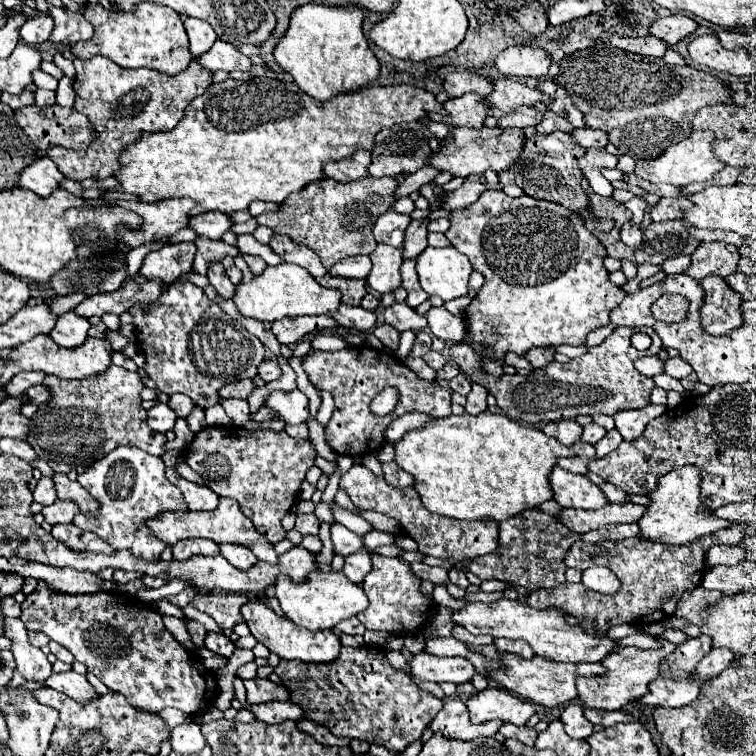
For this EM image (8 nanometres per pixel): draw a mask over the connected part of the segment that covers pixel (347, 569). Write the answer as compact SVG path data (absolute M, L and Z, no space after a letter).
M361 547L357 553L345 557L343 573L353 583L361 583L371 569L373 569L373 565L371 565L371 551L367 547Z

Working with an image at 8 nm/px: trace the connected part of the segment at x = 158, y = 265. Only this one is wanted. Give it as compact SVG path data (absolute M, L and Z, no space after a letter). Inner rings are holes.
M165 243L161 249L151 251L143 259L141 273L149 279L163 279L163 283L173 283L181 273L191 269L195 251L195 243L189 243L189 251L185 251L185 243Z

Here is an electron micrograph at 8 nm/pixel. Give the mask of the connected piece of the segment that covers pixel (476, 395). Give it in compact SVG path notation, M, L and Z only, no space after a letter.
M473 383L473 385L471 385L471 393L467 395L465 411L467 411L467 413L473 413L473 415L483 413L483 411L487 409L485 399L487 399L487 391L485 391L485 387L481 387L481 385Z

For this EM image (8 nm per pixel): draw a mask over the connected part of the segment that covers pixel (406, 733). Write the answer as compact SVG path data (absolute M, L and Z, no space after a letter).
M343 647L339 659L327 665L281 659L281 663L275 667L275 673L279 675L281 683L289 689L291 701L305 711L305 717L317 723L323 723L337 737L351 737L351 739L357 737L367 743L383 745L389 751L397 751L397 753L405 751L411 743L421 739L425 727L433 721L433 717L443 707L443 701L429 695L427 691L421 691L413 683L409 673L395 671L385 659L385 651L375 649L375 647L363 647L363 649Z

